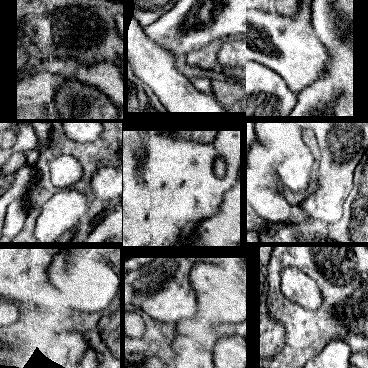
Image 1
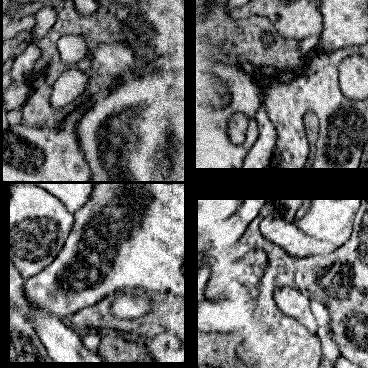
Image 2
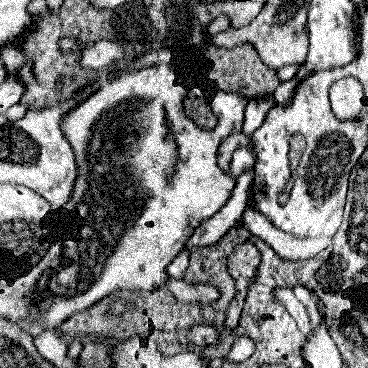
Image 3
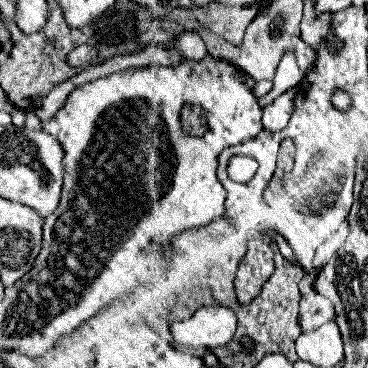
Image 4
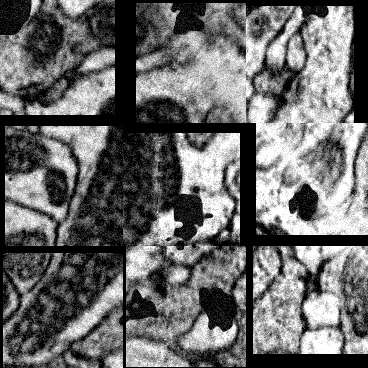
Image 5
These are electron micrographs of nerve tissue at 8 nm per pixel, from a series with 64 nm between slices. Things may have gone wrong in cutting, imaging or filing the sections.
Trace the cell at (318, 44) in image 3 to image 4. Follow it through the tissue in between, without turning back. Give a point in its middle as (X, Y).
(315, 31)

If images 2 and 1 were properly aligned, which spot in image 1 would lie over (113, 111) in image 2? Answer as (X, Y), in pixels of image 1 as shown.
(104, 234)

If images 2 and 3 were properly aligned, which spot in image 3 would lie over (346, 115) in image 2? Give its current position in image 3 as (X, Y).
(336, 138)

